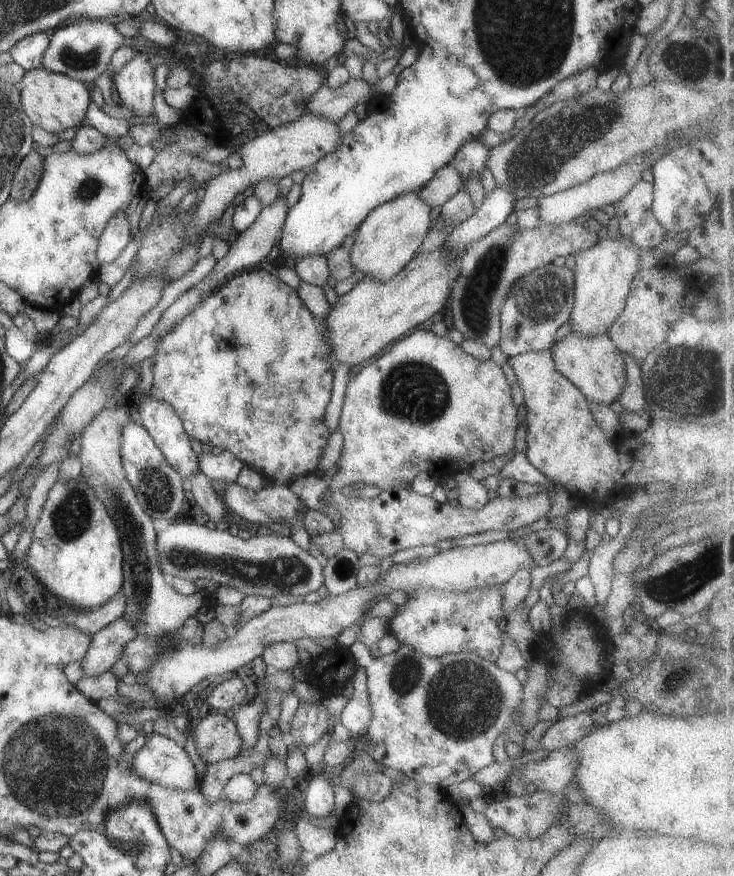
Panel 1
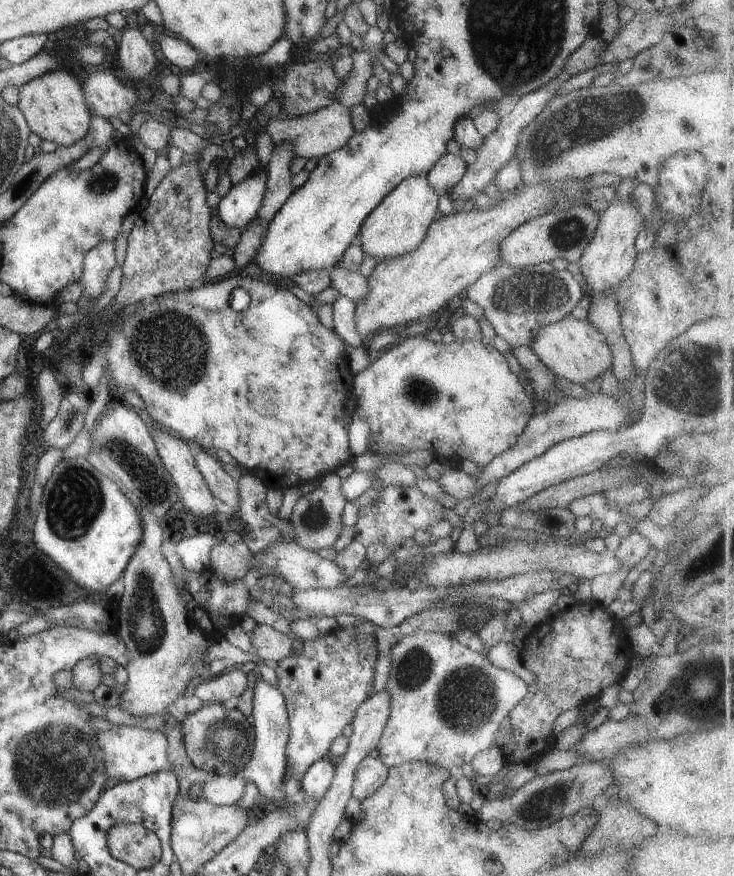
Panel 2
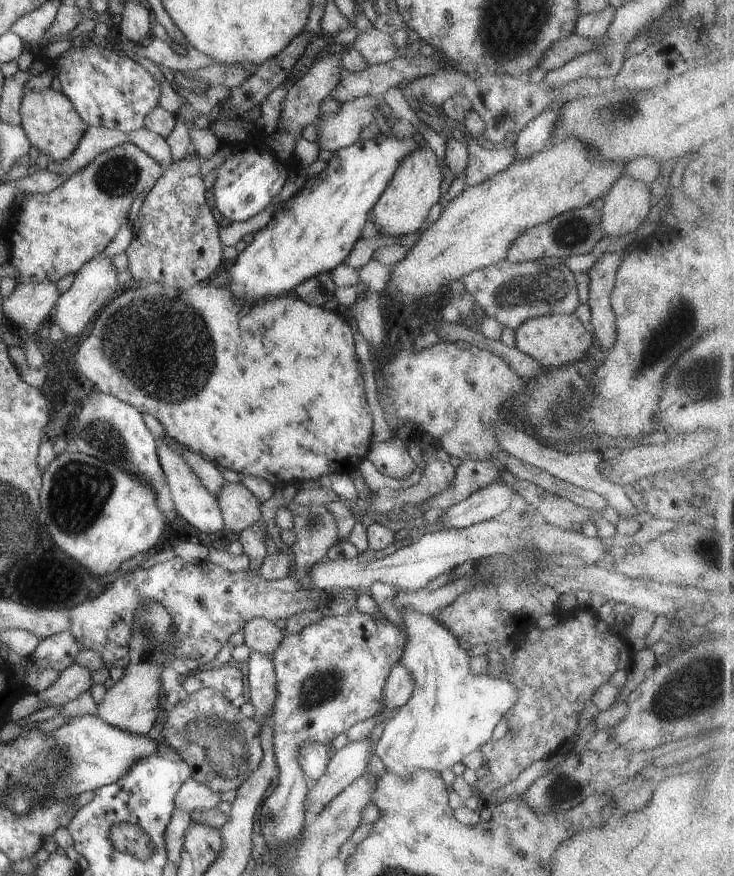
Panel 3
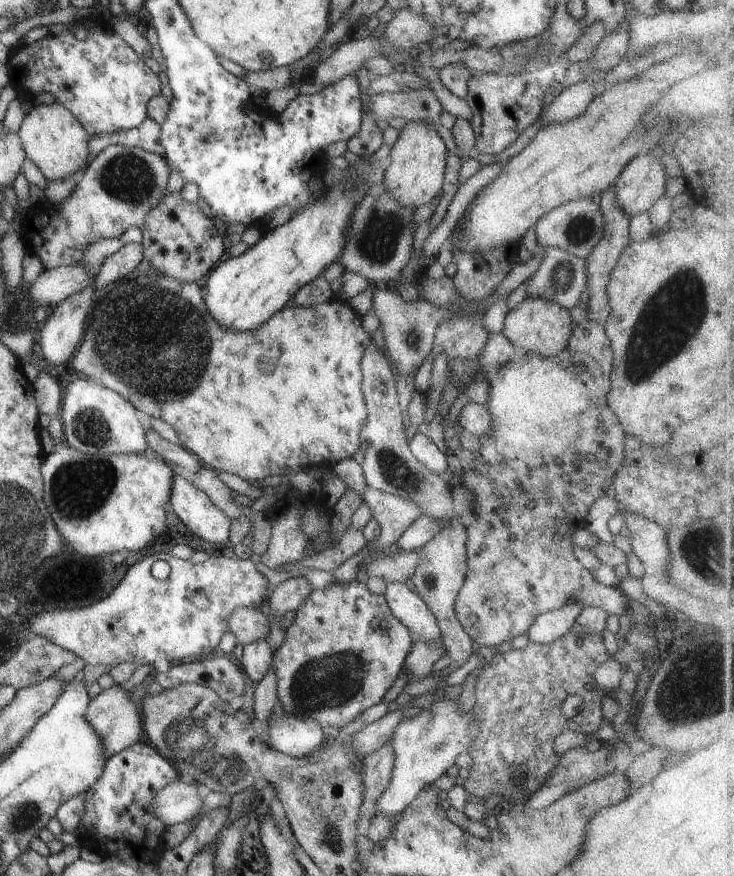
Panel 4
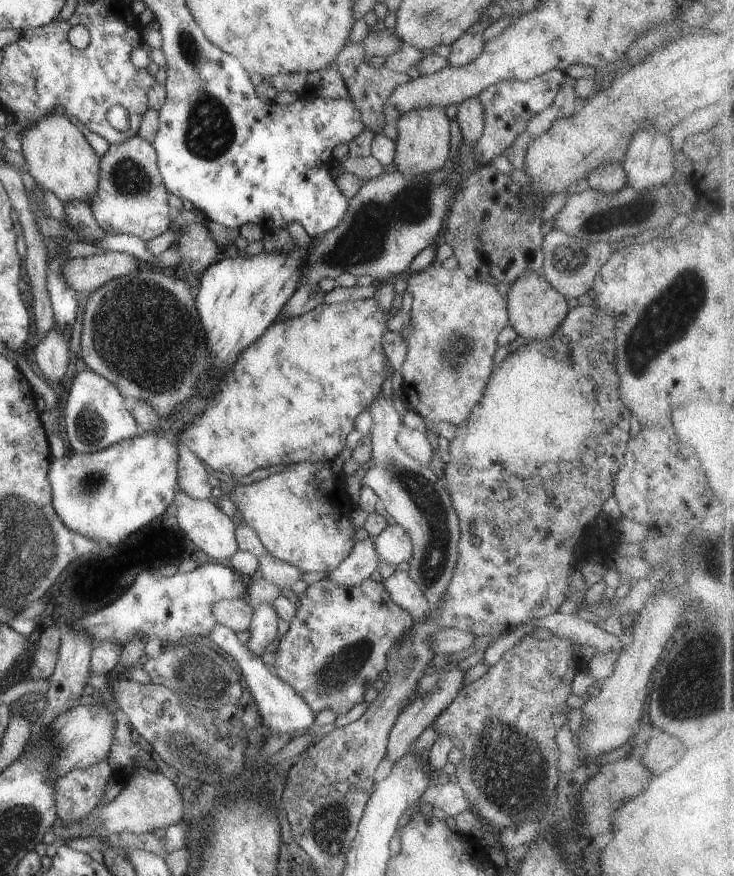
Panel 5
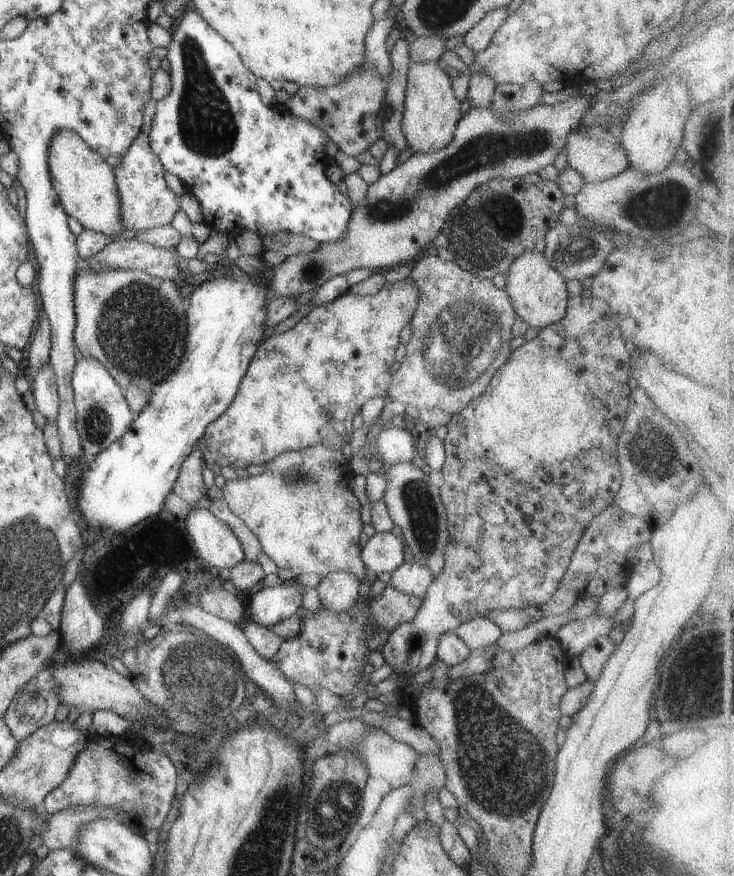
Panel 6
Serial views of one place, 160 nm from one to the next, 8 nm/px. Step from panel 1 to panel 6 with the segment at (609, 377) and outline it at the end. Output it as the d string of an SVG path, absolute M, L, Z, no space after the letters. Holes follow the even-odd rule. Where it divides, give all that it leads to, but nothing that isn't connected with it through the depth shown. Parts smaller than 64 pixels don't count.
M525 250L517 256L505 275L504 290L507 292L516 317L529 327L543 329L565 315L567 303L566 281L563 276L549 266L549 260L542 253Z

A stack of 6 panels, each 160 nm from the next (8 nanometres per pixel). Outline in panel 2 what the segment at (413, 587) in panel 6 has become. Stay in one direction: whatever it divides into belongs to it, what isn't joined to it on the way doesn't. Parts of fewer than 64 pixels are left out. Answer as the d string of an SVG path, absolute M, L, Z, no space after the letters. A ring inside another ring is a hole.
M415 631L409 635L398 637L398 641L390 648L389 668L384 688L390 696L390 707L385 726L383 727L380 739L377 741L376 749L378 751L378 759L387 768L400 765L401 763L417 761L418 763L435 764L448 771L453 766L458 766L460 769L463 769L471 762L471 759L477 752L487 750L490 746L495 745L495 732L500 727L505 726L509 711L527 694L526 682L523 682L518 676L510 672L504 671L503 669L496 669L485 655L476 653L468 647L461 645L455 638L452 638L448 634L421 631Z

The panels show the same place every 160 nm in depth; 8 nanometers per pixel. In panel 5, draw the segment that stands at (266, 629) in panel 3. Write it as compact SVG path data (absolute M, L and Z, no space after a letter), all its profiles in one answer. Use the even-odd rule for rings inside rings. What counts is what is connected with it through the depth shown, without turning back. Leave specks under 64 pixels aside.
M221 599L213 603L211 612L216 622L236 633L248 630L253 614L253 606L243 599Z

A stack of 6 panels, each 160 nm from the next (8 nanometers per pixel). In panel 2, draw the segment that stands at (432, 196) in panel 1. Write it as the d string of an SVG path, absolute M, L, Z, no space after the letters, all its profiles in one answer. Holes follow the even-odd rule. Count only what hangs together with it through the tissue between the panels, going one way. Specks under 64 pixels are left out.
M443 153L426 175L426 181L439 195L446 194L464 175L467 164L460 156Z

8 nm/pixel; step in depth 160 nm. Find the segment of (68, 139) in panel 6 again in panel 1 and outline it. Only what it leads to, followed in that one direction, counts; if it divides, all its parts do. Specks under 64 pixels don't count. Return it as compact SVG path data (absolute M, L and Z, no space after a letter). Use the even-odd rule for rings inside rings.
M43 67L26 70L19 82L19 90L22 109L31 124L51 134L79 124L92 102L90 90L85 87L85 83L77 82L61 73L46 71Z

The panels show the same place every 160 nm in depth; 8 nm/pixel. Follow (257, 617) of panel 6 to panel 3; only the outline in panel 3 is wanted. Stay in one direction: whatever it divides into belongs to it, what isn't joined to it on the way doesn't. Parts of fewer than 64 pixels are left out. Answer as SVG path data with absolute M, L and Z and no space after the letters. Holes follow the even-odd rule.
M250 651L247 662L248 702L259 718L258 727L271 717L276 699L274 666L269 655Z

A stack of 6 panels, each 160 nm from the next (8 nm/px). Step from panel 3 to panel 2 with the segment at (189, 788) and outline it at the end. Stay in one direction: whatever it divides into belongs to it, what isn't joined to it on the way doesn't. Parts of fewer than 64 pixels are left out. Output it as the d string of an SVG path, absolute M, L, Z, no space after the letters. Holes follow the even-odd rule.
M241 772L210 776L204 781L200 797L214 805L233 805L241 798L244 784Z

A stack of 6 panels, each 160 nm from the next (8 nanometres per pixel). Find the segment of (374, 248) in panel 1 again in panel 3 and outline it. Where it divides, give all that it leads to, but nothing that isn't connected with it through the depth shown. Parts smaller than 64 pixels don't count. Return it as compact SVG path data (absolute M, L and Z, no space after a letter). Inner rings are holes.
M418 144L417 149L400 160L390 182L370 208L369 221L372 229L381 235L394 237L415 232L423 224L429 208L440 199L441 181L439 160L427 144Z

